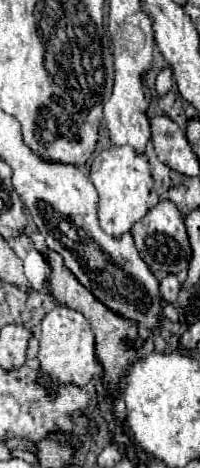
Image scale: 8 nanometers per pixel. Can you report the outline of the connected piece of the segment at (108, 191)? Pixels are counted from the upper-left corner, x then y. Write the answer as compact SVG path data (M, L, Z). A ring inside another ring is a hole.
M101 126L99 132L100 138L90 166L90 180L98 190L98 222L106 234L120 238L148 212L146 200L152 188L152 176L146 154L138 154L130 146L112 146L105 126Z

